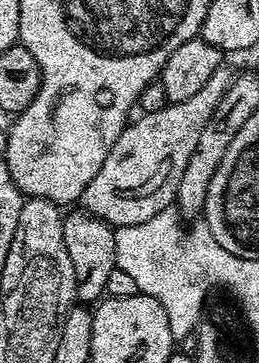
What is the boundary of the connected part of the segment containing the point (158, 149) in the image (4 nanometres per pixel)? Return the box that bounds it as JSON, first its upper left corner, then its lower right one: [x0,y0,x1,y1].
[79,66,234,229]

